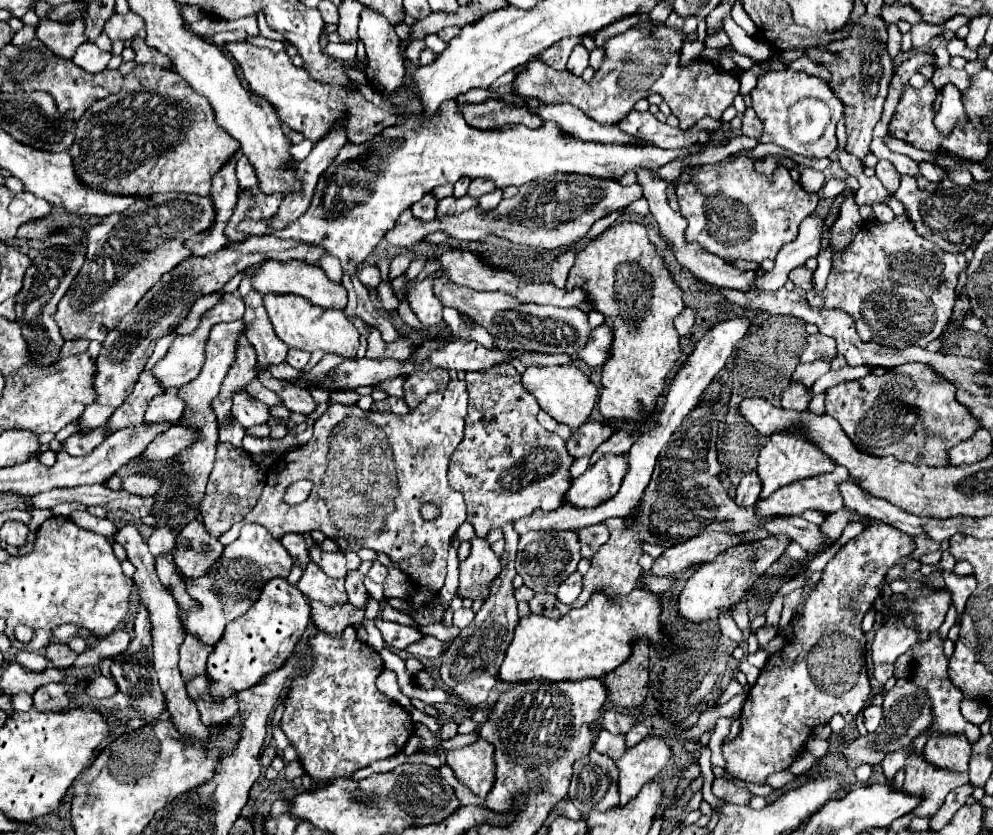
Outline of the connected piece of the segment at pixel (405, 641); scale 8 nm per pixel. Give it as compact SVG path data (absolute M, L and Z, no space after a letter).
M380 616L374 620L384 642L388 642L394 648L404 650L406 646L410 646L412 642L420 640L424 634L420 632L418 626L404 626L400 622L392 622L392 620L382 620Z

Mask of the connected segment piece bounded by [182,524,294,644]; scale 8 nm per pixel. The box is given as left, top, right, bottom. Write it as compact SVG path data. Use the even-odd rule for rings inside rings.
M244 524L238 540L224 548L222 558L206 576L196 580L184 578L188 594L200 602L200 608L190 610L182 622L186 632L196 634L206 644L216 644L222 638L226 624L248 612L248 608L258 600L262 586L272 578L286 578L292 570L292 564L294 560L288 556L288 550L266 528L260 524Z

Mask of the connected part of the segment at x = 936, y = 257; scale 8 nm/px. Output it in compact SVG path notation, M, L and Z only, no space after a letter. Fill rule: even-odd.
M896 216L888 224L880 220L864 222L852 244L834 260L836 262L832 264L828 286L820 294L812 290L812 270L804 266L792 270L790 280L806 290L808 304L820 308L838 308L852 318L856 316L856 330L862 340L878 342L890 348L908 348L912 344L928 346L942 334L946 320L952 314L958 276L968 268L964 254L944 252L930 240L918 236L908 216ZM912 294L916 298L912 298L912 306L906 310L906 314L902 314L898 296Z

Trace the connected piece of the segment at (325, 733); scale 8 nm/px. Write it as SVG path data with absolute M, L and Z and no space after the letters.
M346 628L342 636L326 636L316 634L310 638L310 666L306 672L296 676L292 680L288 698L286 698L286 710L282 716L282 730L290 744L296 748L298 758L306 770L306 774L316 784L328 784L336 778L348 778L354 770L366 768L372 764L372 760L386 760L394 754L398 754L402 744L408 742L414 730L412 716L392 698L378 692L376 678L384 670L384 662L380 660L380 654L370 648L368 644L360 642L356 638L356 628Z

